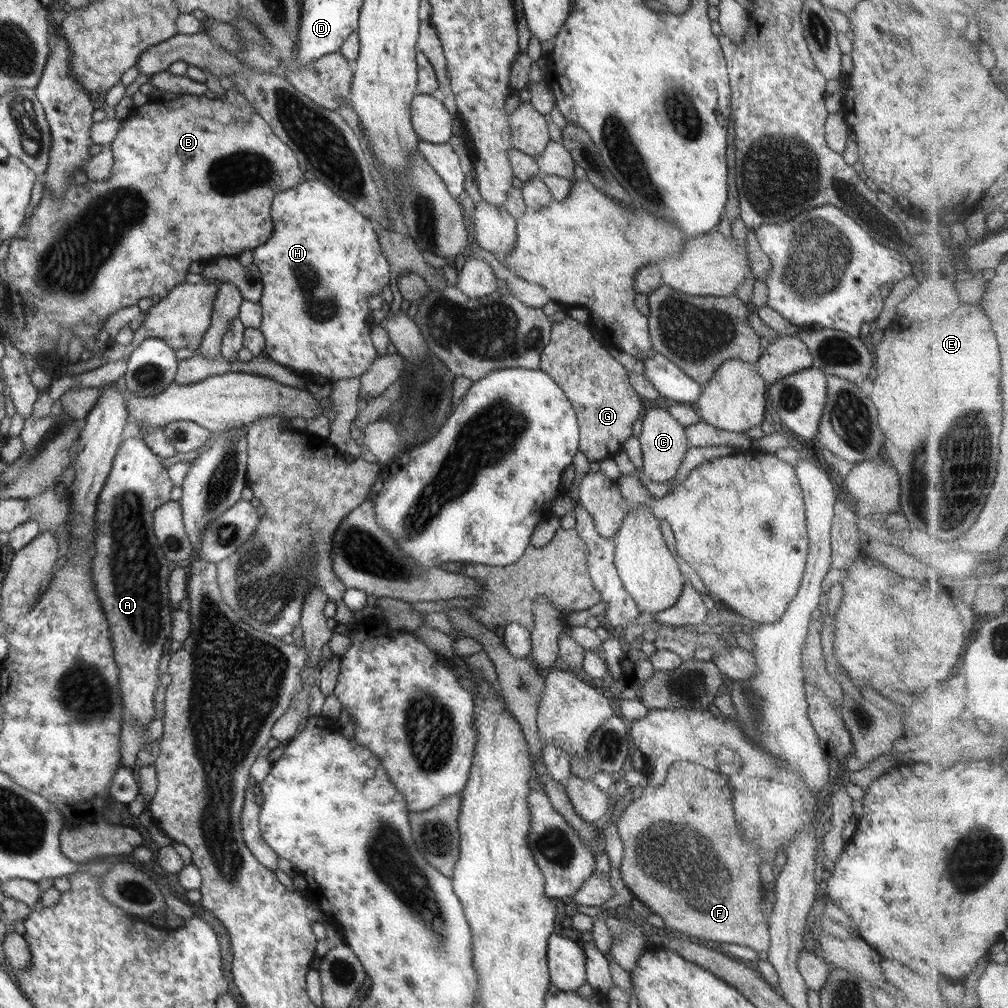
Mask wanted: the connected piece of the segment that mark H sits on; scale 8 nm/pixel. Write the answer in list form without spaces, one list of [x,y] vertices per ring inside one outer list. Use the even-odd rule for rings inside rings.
[[[314,178],[302,181],[296,188],[279,192],[273,198],[271,204],[271,217],[274,223],[273,233],[264,244],[253,250],[253,263],[261,272],[261,283],[263,284],[263,295],[259,301],[262,307],[263,319],[259,329],[265,336],[269,359],[291,369],[306,380],[310,377],[324,378],[325,380],[330,379],[334,383],[337,380],[362,377],[374,365],[374,361],[378,356],[370,337],[370,330],[372,330],[374,323],[368,317],[368,312],[371,311],[368,299],[375,294],[380,295],[382,290],[392,281],[388,259],[378,242],[379,234],[377,233],[376,223],[364,216],[359,210],[356,210],[352,203],[344,200],[333,189],[328,188],[325,182]]]

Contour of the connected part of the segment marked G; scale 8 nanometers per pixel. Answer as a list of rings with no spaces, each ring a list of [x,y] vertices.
[[[566,315],[562,321],[554,322],[551,326],[550,344],[546,346],[540,357],[539,370],[548,374],[570,400],[577,414],[579,450],[587,456],[589,462],[600,462],[618,456],[623,450],[623,444],[633,436],[632,425],[640,419],[640,414],[645,410],[640,396],[630,386],[624,366],[616,361],[600,342],[596,341],[586,325]]]

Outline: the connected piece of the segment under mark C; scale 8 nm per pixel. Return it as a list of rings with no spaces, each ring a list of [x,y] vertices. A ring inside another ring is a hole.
[[[658,406],[656,408],[651,407],[642,419],[642,434],[638,440],[640,440],[643,452],[642,471],[644,474],[652,482],[666,483],[670,478],[675,478],[686,451],[690,447],[687,441],[686,428],[681,426],[667,410]]]

